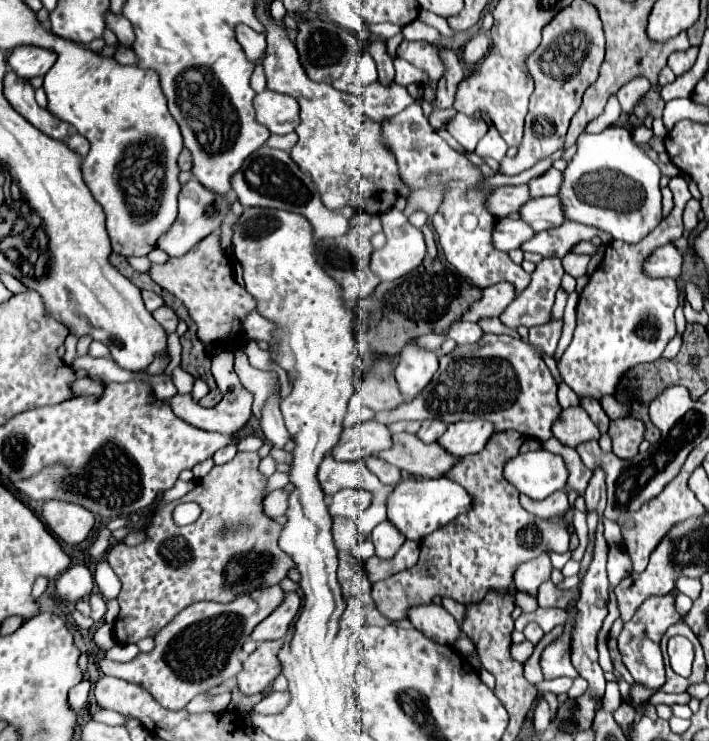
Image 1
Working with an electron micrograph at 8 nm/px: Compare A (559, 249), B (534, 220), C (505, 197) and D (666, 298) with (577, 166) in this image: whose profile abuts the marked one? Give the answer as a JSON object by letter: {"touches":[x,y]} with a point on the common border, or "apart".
{"A":{"touches":[592,226]},"B":{"touches":[563,206]},"C":"apart","D":{"touches":[642,238]}}

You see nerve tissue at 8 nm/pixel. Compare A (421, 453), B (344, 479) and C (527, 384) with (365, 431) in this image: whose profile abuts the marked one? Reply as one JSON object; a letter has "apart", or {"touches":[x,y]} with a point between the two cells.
{"A":{"touches":[388,447]},"B":{"touches":[345,460]},"C":{"touches":[382,423]}}

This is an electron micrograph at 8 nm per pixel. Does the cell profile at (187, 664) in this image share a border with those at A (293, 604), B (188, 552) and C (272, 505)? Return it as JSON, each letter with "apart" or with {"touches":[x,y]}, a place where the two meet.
{"A":{"touches":[269,615]},"B":{"touches":[208,601]},"C":"apart"}

